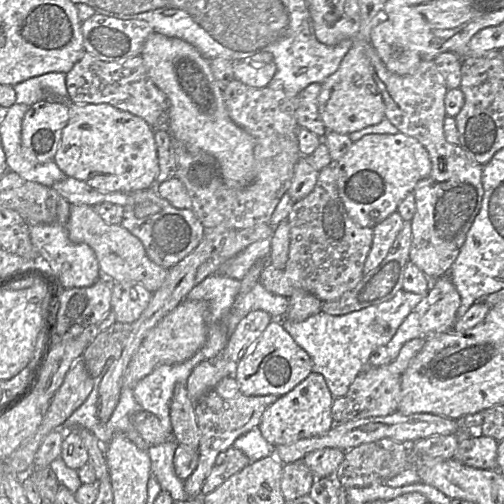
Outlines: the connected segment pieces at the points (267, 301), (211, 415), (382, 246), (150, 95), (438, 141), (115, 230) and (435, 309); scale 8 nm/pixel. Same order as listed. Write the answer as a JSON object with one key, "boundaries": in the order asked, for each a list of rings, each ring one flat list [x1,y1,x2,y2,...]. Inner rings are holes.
{"boundaries":[[[257,282,247,295,239,299,233,311,231,331,234,331,235,325,251,311,262,310,273,319,280,319,284,318,288,306,287,297,269,292,260,282]],[[224,377,195,401,196,421,200,430,200,446,198,465,184,482,185,491,190,499,202,495,202,487,214,466,217,456,231,447,239,436,257,427,263,412,278,398,277,395,244,395,240,391,235,378]],[[395,211,373,227,373,241,364,263,364,275,378,267,384,260,402,229,403,223,404,220,399,212]],[[84,51,82,58,66,74,66,87,69,103,110,104,143,118,154,130,167,109,167,97,150,78,140,55,122,62,105,62]],[[371,43,365,47,370,60,375,82,382,93,385,103,385,117,402,133,416,138,428,151,432,168,430,174,420,180,413,190,416,199,416,212,412,218,412,242,410,260,418,266,428,279,437,280,448,276,467,234,480,211,483,199,482,168,460,145,448,142,444,134,444,99,448,88,438,72,434,61,423,61,417,69,407,75,398,75,389,71,379,58]],[[71,204,66,222,68,238,74,243,85,243,94,251,99,269,105,279,111,282,128,281,141,284,151,293,163,283,167,269,155,264,147,255,142,242,121,224,108,224,94,210,93,206]],[[451,281,448,282,448,292,442,299,433,304,420,317,420,328,423,336,451,330,457,320,457,311,461,298]]]}

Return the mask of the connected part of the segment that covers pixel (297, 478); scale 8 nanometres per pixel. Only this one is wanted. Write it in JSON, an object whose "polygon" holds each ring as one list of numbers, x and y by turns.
{"polygon":[[302,460,283,465,281,491,286,501,309,495,315,476]]}

